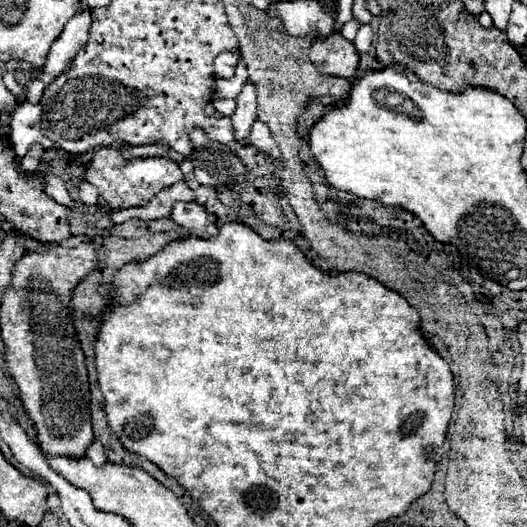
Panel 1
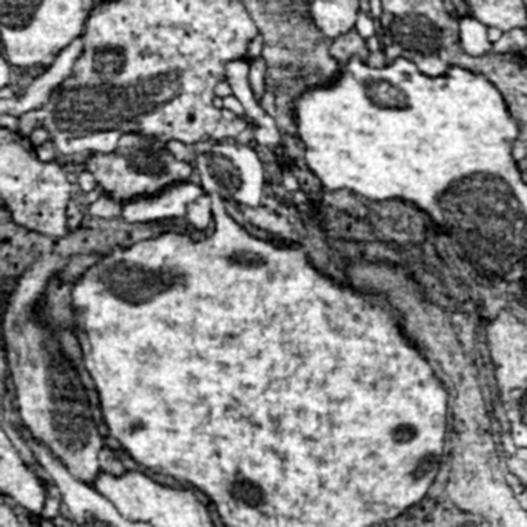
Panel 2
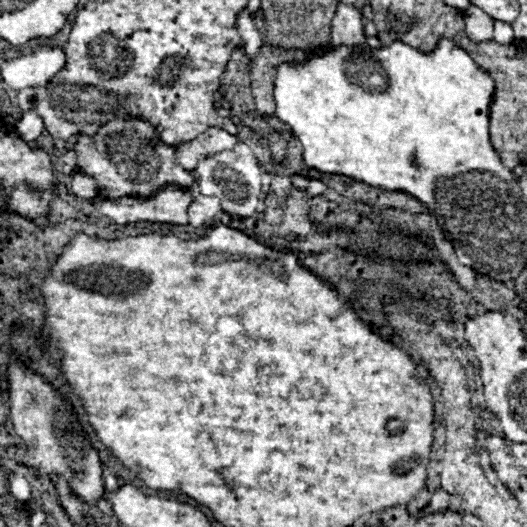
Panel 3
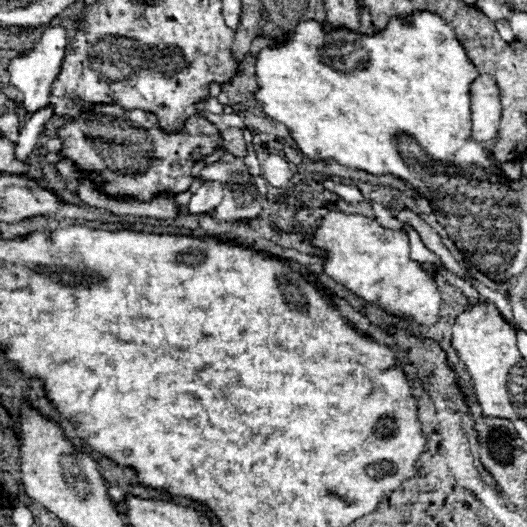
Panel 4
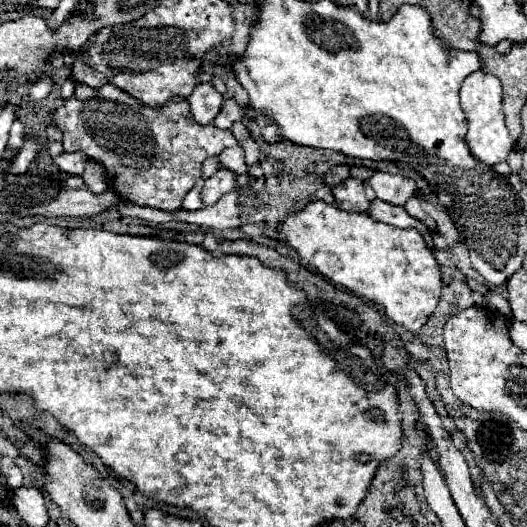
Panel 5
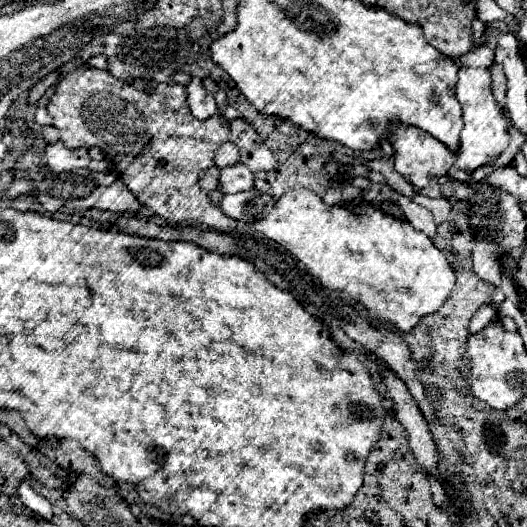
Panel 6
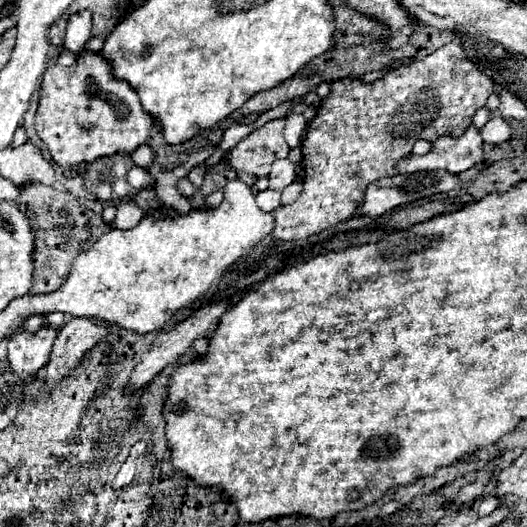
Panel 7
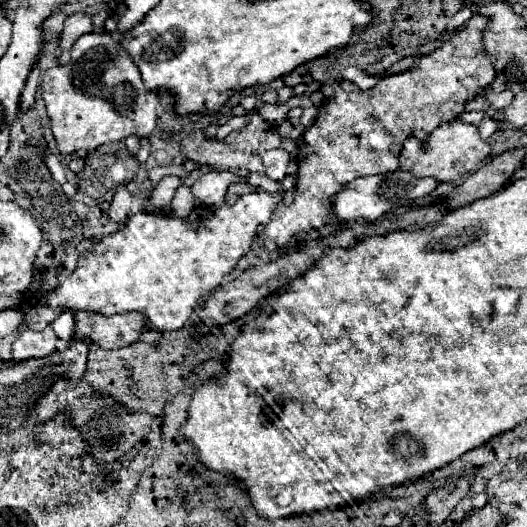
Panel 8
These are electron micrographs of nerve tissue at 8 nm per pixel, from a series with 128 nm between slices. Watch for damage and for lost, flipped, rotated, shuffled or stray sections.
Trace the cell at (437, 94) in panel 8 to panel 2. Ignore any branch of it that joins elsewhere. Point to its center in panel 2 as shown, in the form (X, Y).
(139, 165)

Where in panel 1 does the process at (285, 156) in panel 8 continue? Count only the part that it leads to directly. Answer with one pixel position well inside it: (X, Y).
(189, 215)

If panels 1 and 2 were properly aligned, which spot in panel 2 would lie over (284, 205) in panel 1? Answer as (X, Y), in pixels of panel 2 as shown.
(280, 207)

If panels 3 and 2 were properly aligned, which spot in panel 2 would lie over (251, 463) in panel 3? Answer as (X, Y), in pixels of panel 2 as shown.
(251, 465)

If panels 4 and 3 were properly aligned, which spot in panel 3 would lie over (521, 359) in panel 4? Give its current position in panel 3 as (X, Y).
(520, 357)

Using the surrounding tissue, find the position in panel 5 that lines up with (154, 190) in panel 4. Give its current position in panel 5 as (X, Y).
(158, 194)

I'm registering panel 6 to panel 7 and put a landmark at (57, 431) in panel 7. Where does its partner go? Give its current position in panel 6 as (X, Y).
(470, 435)

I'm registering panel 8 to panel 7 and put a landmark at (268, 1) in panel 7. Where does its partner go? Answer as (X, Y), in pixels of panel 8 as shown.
(270, 4)

